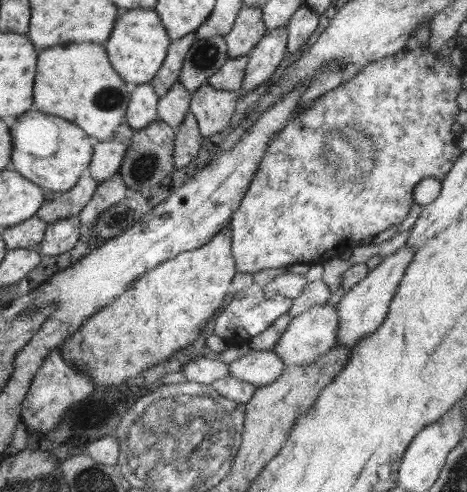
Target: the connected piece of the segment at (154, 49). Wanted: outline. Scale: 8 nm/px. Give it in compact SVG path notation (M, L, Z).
M155 9L130 10L124 14L108 42L108 50L116 70L134 86L150 84L160 74L166 59L169 57L173 40L164 25L163 18Z

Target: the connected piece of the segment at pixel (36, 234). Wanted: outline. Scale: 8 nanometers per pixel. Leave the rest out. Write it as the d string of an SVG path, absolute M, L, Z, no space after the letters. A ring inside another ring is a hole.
M38 214L27 220L26 223L3 229L2 234L7 241L9 251L20 248L38 248L46 238L48 226L50 223Z

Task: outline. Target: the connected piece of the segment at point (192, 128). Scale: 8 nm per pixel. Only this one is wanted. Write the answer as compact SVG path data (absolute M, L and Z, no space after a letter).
M192 114L187 116L182 127L178 128L176 139L175 166L176 168L188 167L192 158L198 154L202 144L199 131L199 121Z

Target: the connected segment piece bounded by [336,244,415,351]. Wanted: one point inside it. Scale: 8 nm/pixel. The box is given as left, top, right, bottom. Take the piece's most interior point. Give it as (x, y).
(363, 308)

